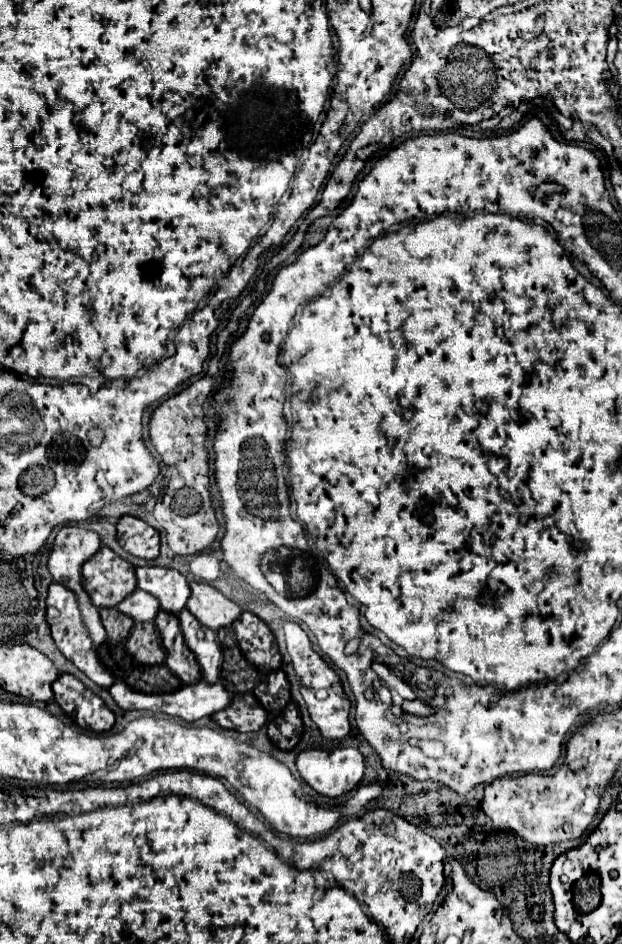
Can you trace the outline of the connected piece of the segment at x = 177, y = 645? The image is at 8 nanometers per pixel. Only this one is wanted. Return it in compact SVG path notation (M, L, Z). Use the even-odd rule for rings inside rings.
M160 610L154 624L162 636L162 644L166 648L166 666L170 668L170 672L176 674L186 684L200 680L202 678L200 666L198 666L192 650L184 642L182 630L178 624L178 616Z

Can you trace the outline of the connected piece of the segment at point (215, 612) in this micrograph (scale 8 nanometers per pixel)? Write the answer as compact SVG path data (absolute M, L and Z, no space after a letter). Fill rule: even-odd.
M192 582L192 596L186 604L186 608L198 618L200 624L212 630L220 630L224 626L230 626L240 614L242 608L226 598L220 590L206 582Z

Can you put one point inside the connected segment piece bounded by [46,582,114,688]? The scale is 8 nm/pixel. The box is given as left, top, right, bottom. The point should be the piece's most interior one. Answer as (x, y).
(68, 630)

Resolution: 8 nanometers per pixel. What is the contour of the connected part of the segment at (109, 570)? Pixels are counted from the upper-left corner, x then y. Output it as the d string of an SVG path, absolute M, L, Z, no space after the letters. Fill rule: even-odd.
M102 546L84 564L84 588L98 608L114 608L136 590L134 566Z

